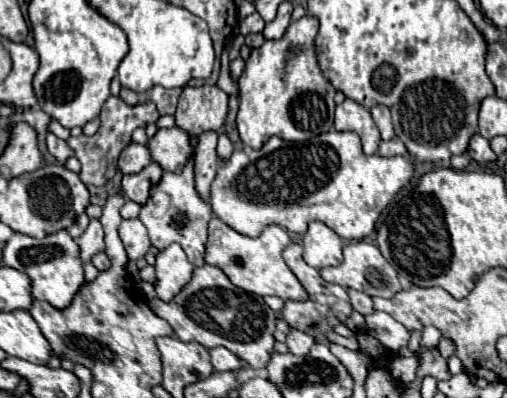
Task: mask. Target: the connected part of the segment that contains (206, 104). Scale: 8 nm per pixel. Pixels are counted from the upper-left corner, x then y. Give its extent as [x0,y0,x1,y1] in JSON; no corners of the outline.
[176,85,228,137]

